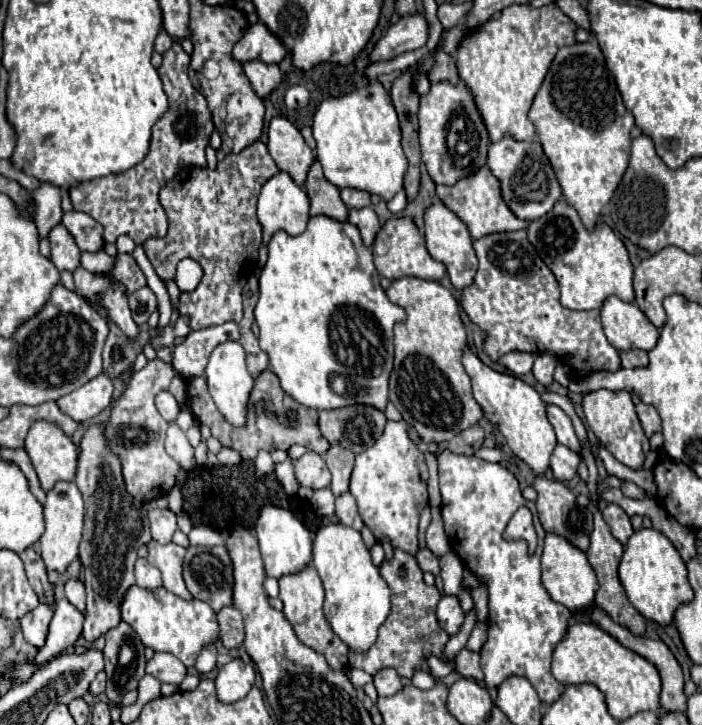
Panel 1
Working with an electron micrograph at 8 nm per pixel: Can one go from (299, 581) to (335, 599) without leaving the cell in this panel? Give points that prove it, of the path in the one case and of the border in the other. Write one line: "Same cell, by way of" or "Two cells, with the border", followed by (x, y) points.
Two cells, with the border (311, 563), (318, 571), (324, 585), (325, 600), (323, 609), (325, 619), (328, 619), (329, 627), (332, 627), (332, 630), (340, 639)

